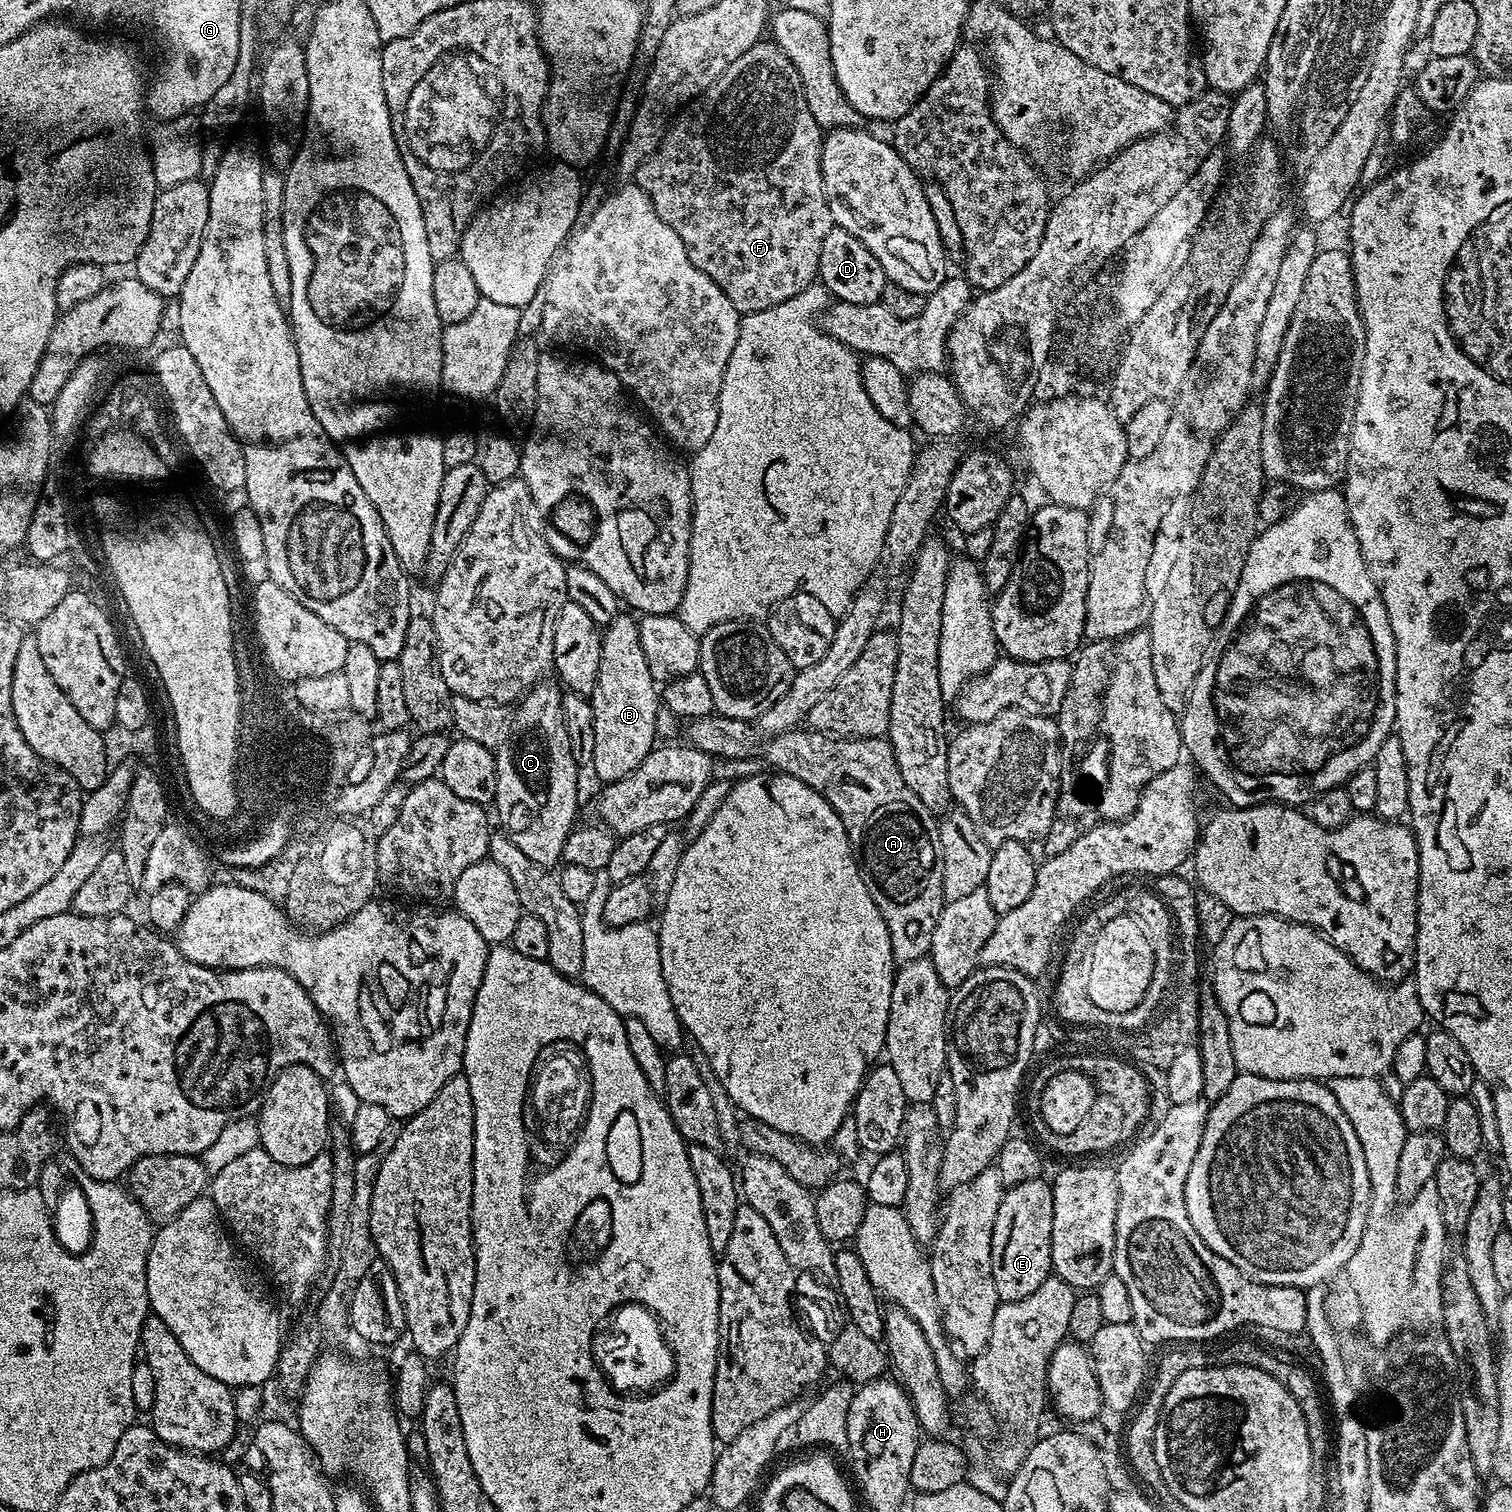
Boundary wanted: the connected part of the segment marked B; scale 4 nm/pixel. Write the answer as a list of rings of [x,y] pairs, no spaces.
[[[616,615],[603,629],[600,638],[598,682],[590,697],[594,710],[594,758],[590,768],[591,771],[596,771],[600,782],[621,780],[629,776],[648,757],[648,753],[657,743],[658,684],[652,679],[650,666],[646,666],[646,654],[642,654],[642,642],[638,642],[638,620],[635,615],[632,616]]]

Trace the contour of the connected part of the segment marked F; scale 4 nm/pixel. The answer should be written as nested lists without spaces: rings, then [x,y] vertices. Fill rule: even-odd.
[[[761,38],[742,58],[734,58],[730,66],[700,96],[691,101],[669,123],[660,145],[636,167],[634,183],[650,198],[654,210],[658,210],[658,218],[682,238],[682,246],[686,246],[686,254],[702,274],[706,274],[730,298],[730,302],[741,314],[770,310],[770,306],[778,306],[786,302],[786,298],[794,298],[802,290],[806,290],[817,279],[820,270],[822,242],[826,242],[826,234],[834,227],[830,206],[826,202],[824,183],[822,182],[822,166],[820,165],[820,145],[822,129],[819,122],[810,114],[810,106],[806,106],[806,98],[802,94],[800,75],[782,54],[782,50],[771,39]]]

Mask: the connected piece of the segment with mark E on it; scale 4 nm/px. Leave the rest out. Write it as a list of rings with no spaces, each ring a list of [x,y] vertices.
[[[1047,1179],[1022,1182],[1005,1191],[998,1218],[994,1218],[992,1239],[994,1290],[998,1290],[1001,1301],[1026,1298],[1046,1282],[1052,1272],[1053,1230],[1054,1198]]]

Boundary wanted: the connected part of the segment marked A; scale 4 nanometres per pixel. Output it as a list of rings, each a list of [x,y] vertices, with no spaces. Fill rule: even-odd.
[[[807,726],[792,728],[771,737],[764,748],[764,760],[769,769],[784,772],[804,780],[842,818],[842,826],[852,847],[852,856],[860,871],[862,882],[874,898],[874,906],[886,922],[890,934],[890,950],[897,965],[923,960],[930,950],[930,938],[934,938],[934,926],[938,926],[938,914],[945,906],[942,890],[942,858],[940,857],[940,829],[937,817],[906,786],[902,770],[894,758],[894,750],[887,739],[835,737],[827,732],[813,732]]]

